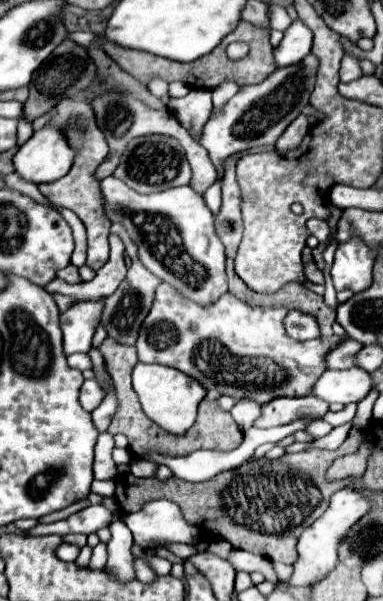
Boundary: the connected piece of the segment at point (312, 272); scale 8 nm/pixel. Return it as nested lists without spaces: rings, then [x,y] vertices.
[[[304,247],[304,251],[302,251],[302,261],[304,261],[304,273],[306,273],[306,279],[312,281],[312,283],[324,283],[322,271],[314,265],[314,259],[312,259],[312,253],[310,253],[310,247]]]

